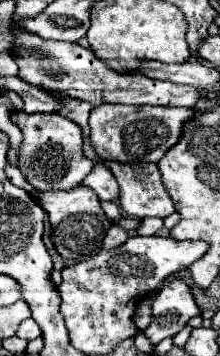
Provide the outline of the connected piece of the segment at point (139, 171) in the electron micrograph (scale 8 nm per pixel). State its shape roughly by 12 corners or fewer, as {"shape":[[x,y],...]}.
{"shape":[[157,164],[117,166],[119,208],[133,218],[175,212]]}

